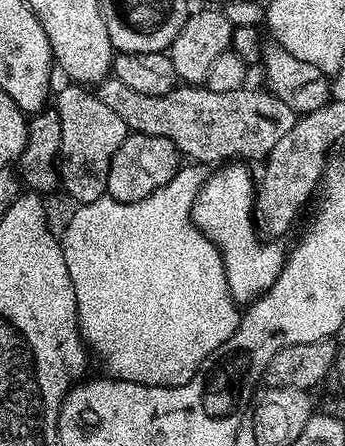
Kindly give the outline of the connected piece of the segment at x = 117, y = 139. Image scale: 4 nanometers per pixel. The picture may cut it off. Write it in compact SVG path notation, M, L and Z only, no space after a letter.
M66 84L58 87L53 98L53 108L61 116L61 148L59 149L59 177L62 189L72 198L72 203L92 202L107 194L109 168L117 148L121 148L129 133L125 120L106 104L101 104L98 93L91 94L86 85Z

